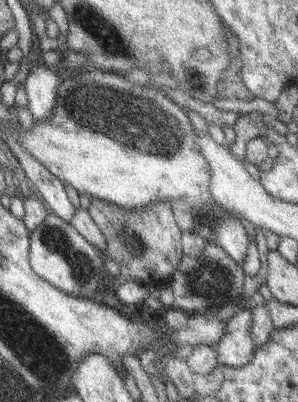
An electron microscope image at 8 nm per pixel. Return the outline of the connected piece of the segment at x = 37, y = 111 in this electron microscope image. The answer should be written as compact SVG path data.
M31 64L28 71L23 82L27 97L26 108L33 121L42 122L50 116L50 111L54 108L59 76L48 70L47 66L37 64Z

